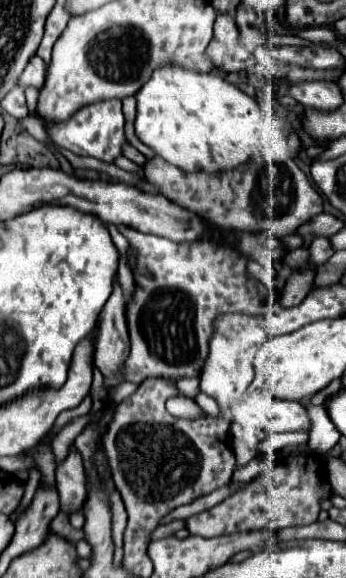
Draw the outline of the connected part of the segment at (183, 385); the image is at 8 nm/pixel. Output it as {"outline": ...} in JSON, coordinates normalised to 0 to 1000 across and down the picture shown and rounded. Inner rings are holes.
{"outline":[[[552,651],[552,654],[512,654],[506,664],[517,668],[517,675],[529,675],[535,685],[546,689],[564,689],[564,682],[575,678],[575,654],[569,651]]]}

